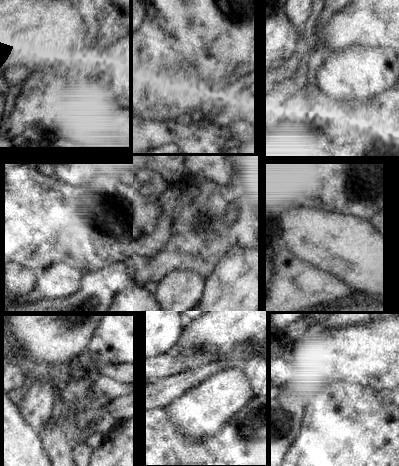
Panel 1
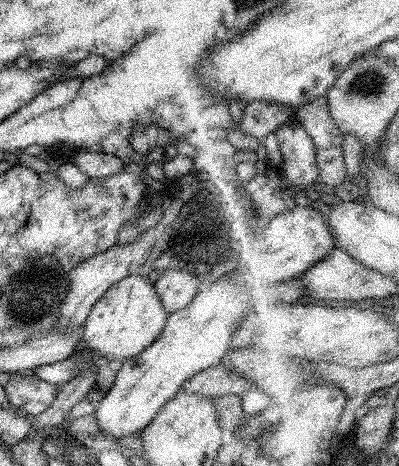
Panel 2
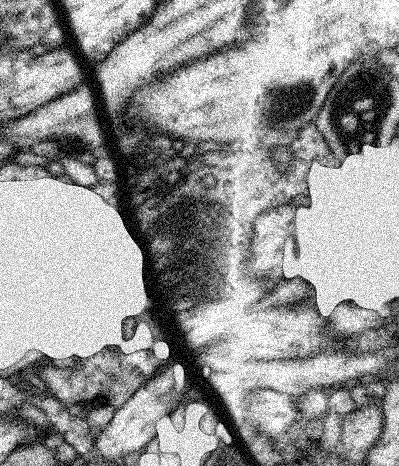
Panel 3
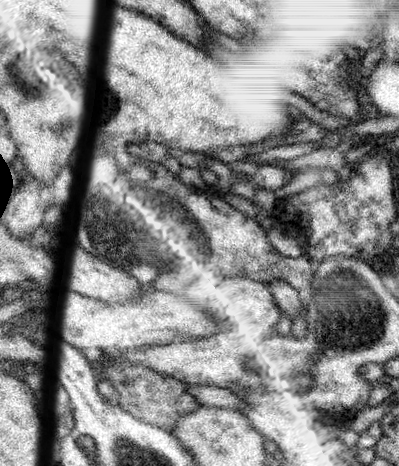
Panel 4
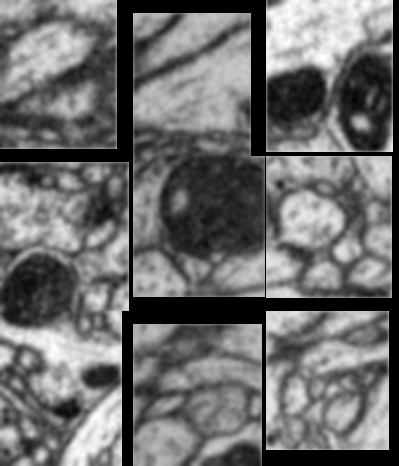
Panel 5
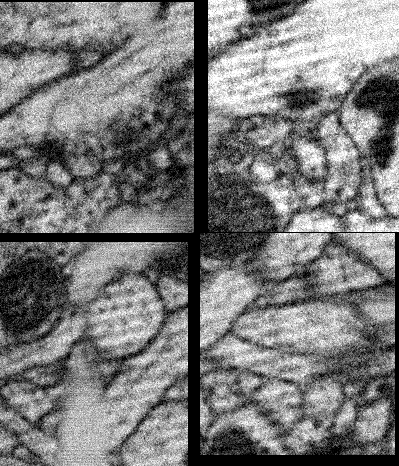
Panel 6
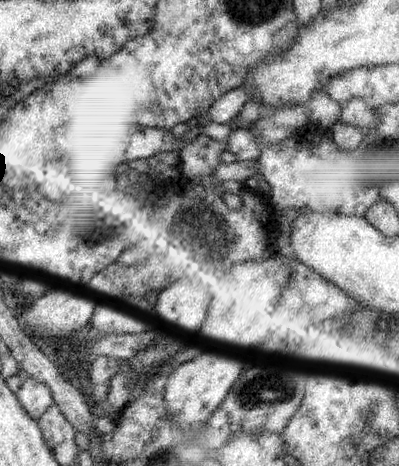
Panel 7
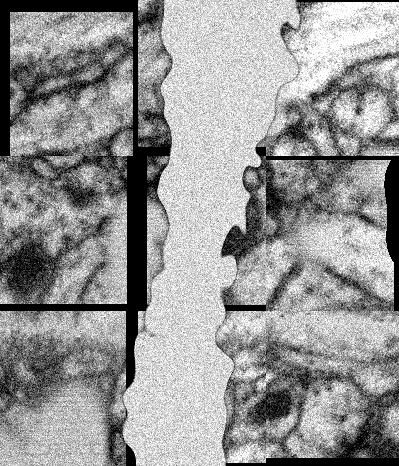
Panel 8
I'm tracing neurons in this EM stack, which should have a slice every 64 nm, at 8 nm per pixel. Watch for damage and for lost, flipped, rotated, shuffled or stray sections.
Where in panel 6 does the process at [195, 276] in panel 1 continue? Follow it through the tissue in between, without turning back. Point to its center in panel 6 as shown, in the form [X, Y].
[177, 295]

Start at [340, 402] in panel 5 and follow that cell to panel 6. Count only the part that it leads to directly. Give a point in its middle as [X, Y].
[372, 424]

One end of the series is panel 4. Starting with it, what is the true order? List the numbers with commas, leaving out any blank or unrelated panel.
4, 5, 3, 6, 2, 8, 7, 1

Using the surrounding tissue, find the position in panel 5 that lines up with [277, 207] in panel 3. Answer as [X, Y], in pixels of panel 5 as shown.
[295, 192]

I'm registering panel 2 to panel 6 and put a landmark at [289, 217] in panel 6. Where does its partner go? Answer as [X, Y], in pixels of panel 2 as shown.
[278, 209]

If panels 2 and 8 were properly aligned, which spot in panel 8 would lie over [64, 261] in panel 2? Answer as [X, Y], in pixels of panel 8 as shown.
[52, 243]

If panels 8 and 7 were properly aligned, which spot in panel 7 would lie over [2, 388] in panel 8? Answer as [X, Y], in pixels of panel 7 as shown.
[12, 370]

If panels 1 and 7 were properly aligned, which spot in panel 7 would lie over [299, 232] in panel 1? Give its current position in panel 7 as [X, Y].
[303, 238]

